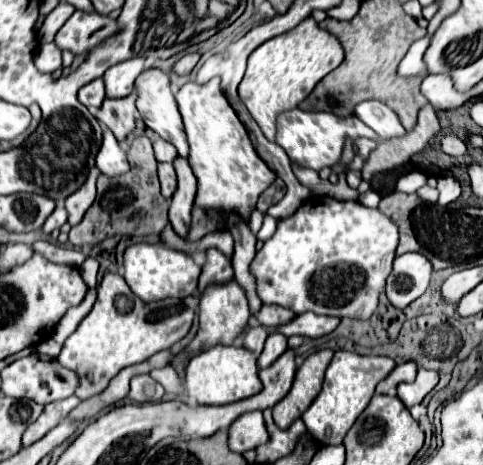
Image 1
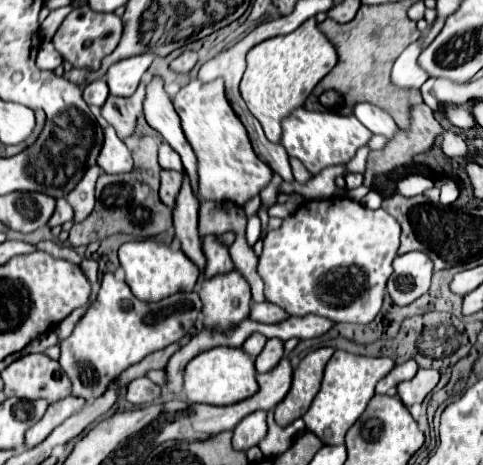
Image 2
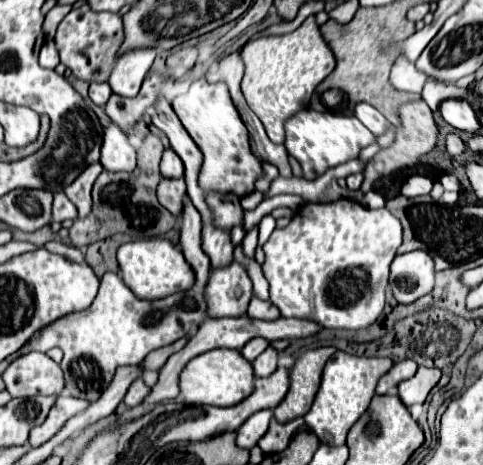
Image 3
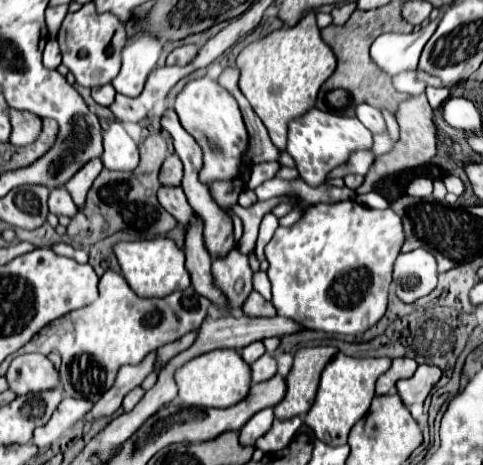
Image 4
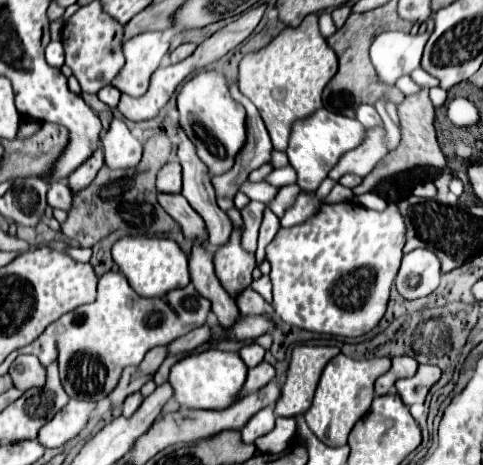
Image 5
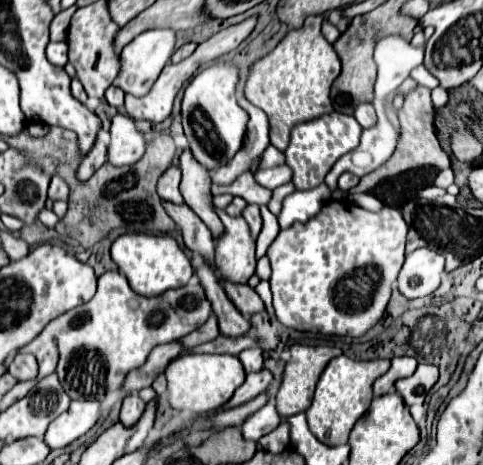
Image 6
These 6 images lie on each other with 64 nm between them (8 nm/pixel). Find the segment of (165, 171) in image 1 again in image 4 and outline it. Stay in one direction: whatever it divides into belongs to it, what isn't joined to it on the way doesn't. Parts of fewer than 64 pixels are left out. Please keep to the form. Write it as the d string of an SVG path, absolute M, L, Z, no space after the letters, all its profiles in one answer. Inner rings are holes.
M160 186L160 190L158 190L158 202L178 222L184 222L184 226L194 216L194 212L192 212L192 208L190 208L190 204L188 204L188 200L184 196L182 186Z

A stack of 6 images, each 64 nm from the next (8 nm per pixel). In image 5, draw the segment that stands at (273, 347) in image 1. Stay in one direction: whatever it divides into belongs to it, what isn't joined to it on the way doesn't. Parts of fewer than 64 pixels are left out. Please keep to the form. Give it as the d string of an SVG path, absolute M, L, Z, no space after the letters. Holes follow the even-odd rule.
M262 360L258 366L254 366L254 368L248 370L248 380L246 380L246 384L244 384L242 396L250 394L250 392L254 392L254 390L258 390L258 388L262 388L264 384L268 384L268 382L272 382L272 380L274 380L274 366L268 364L266 360Z

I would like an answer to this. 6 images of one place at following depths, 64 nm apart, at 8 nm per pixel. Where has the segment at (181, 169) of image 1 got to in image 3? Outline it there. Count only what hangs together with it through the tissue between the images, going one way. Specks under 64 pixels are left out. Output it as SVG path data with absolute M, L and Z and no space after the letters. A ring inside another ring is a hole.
M184 198L184 208L180 212L180 248L184 252L184 258L196 272L196 286L204 288L210 276L210 258L204 254L200 248L200 230L202 230L202 220L200 212L192 206L190 198Z

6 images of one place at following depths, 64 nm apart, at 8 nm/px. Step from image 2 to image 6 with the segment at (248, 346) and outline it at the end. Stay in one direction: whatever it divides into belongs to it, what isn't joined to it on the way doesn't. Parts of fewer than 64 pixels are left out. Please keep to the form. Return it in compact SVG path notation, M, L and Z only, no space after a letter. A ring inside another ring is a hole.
M248 348L248 350L242 350L238 354L240 362L244 364L246 372L258 372L258 368L262 366L262 348Z

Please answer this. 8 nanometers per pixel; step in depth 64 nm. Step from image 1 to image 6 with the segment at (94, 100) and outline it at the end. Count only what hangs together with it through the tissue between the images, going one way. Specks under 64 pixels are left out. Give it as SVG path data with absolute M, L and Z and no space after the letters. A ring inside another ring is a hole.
M116 86L108 88L106 94L104 94L104 98L106 98L106 102L108 102L110 106L122 110L122 106L124 106L124 92L122 92L120 88L116 88Z

